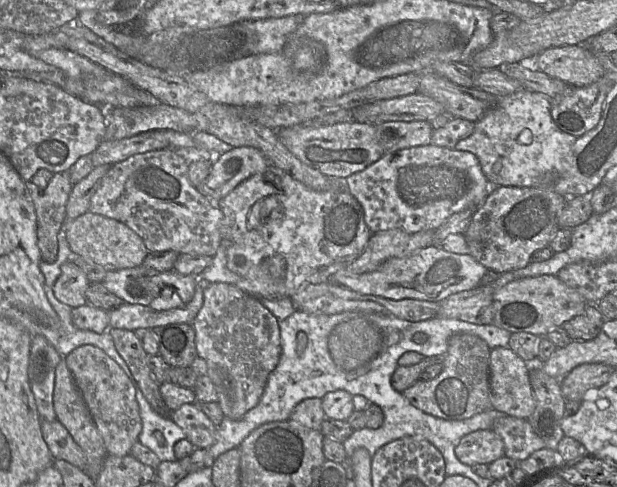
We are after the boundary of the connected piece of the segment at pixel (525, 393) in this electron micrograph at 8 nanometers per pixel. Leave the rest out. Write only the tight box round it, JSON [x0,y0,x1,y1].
[489,346,537,419]

